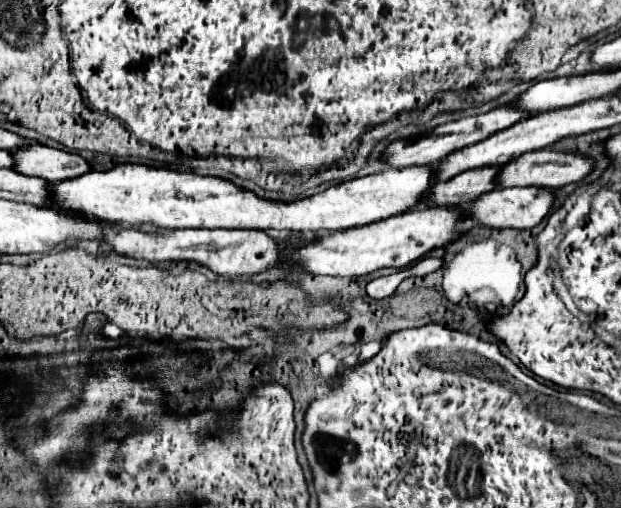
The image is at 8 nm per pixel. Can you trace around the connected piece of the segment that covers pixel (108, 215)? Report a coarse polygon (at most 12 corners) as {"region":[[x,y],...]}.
{"region":[[116,164],[54,206],[158,228],[342,230],[420,204],[434,166],[282,202],[218,176]]}

